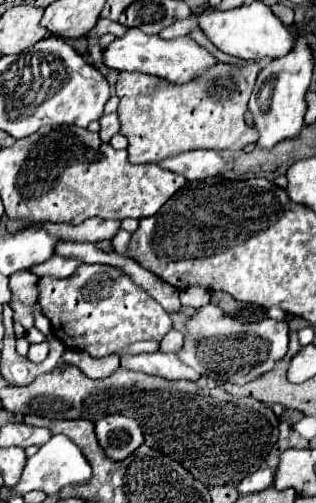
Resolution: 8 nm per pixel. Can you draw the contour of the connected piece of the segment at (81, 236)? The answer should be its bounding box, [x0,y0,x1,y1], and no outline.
[44,218,120,242]

